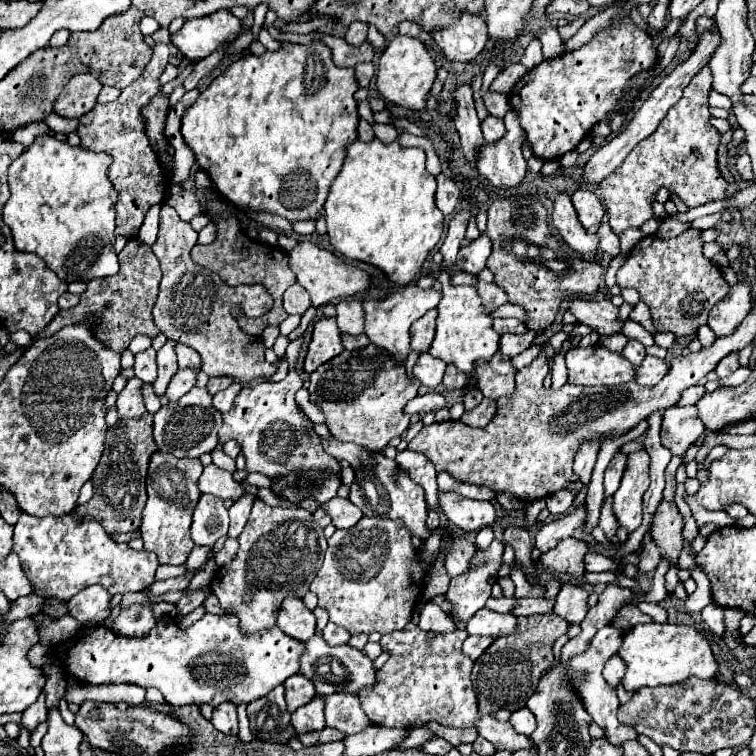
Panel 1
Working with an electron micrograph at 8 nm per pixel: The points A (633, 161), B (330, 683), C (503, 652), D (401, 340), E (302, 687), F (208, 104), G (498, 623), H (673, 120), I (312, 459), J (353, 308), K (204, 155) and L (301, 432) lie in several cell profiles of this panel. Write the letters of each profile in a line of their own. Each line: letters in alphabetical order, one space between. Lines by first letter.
A H
B
C
D
E
F K
G
I L
J

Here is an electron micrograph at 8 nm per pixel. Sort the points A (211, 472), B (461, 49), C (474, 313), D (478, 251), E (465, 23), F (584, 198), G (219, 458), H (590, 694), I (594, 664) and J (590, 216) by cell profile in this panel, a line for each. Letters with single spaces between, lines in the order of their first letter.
A
B E
C
D
F J
G
H I

